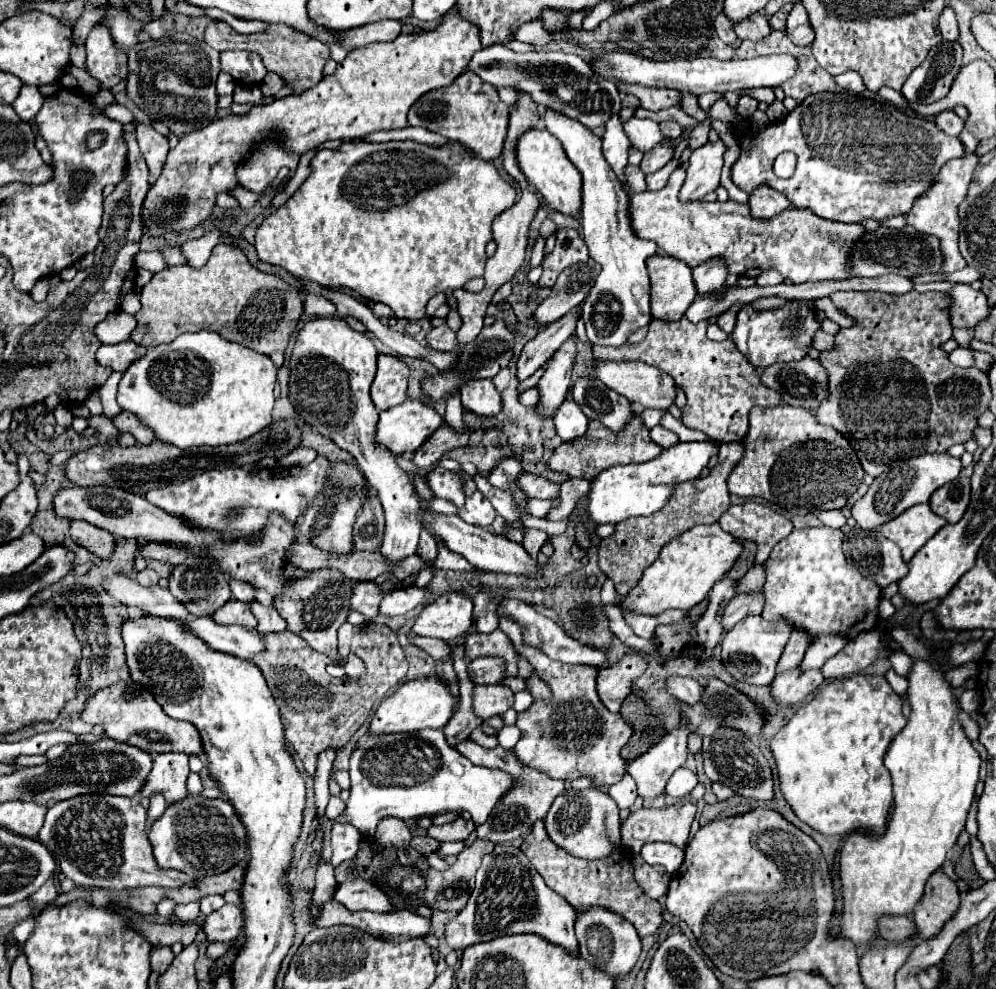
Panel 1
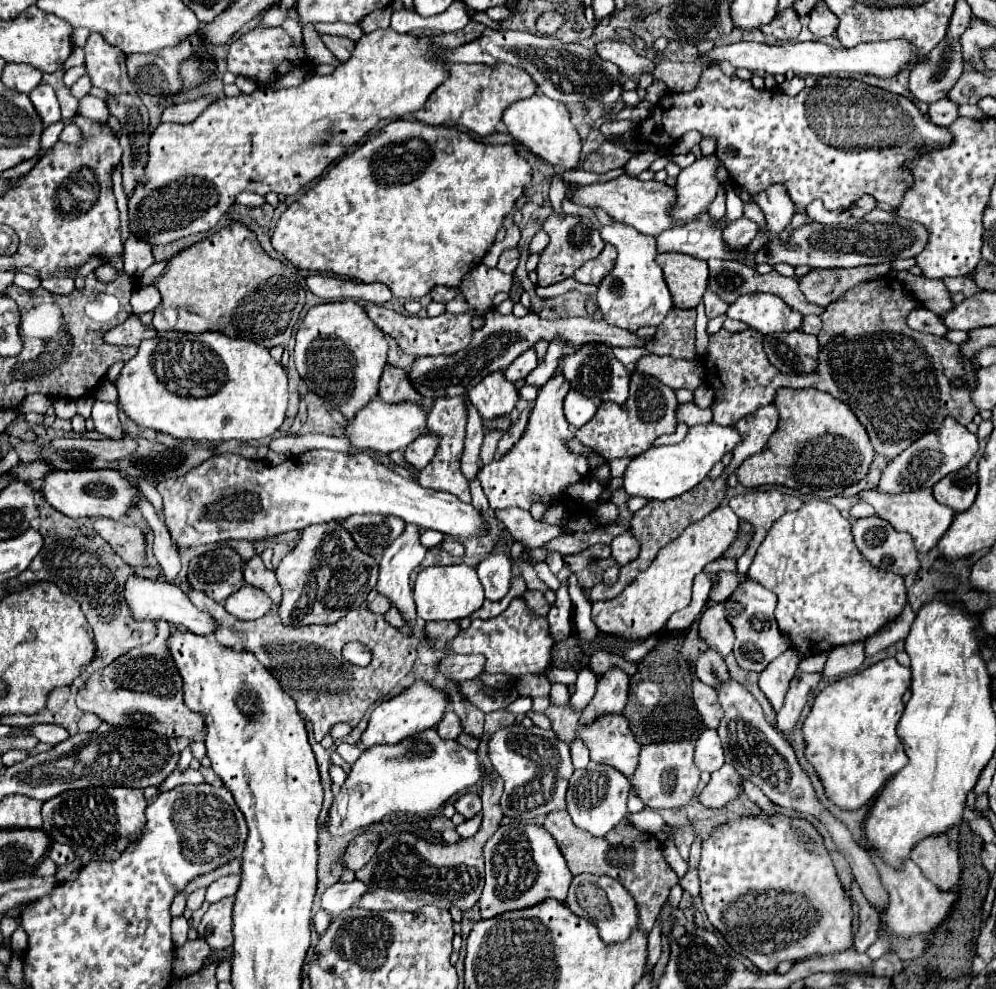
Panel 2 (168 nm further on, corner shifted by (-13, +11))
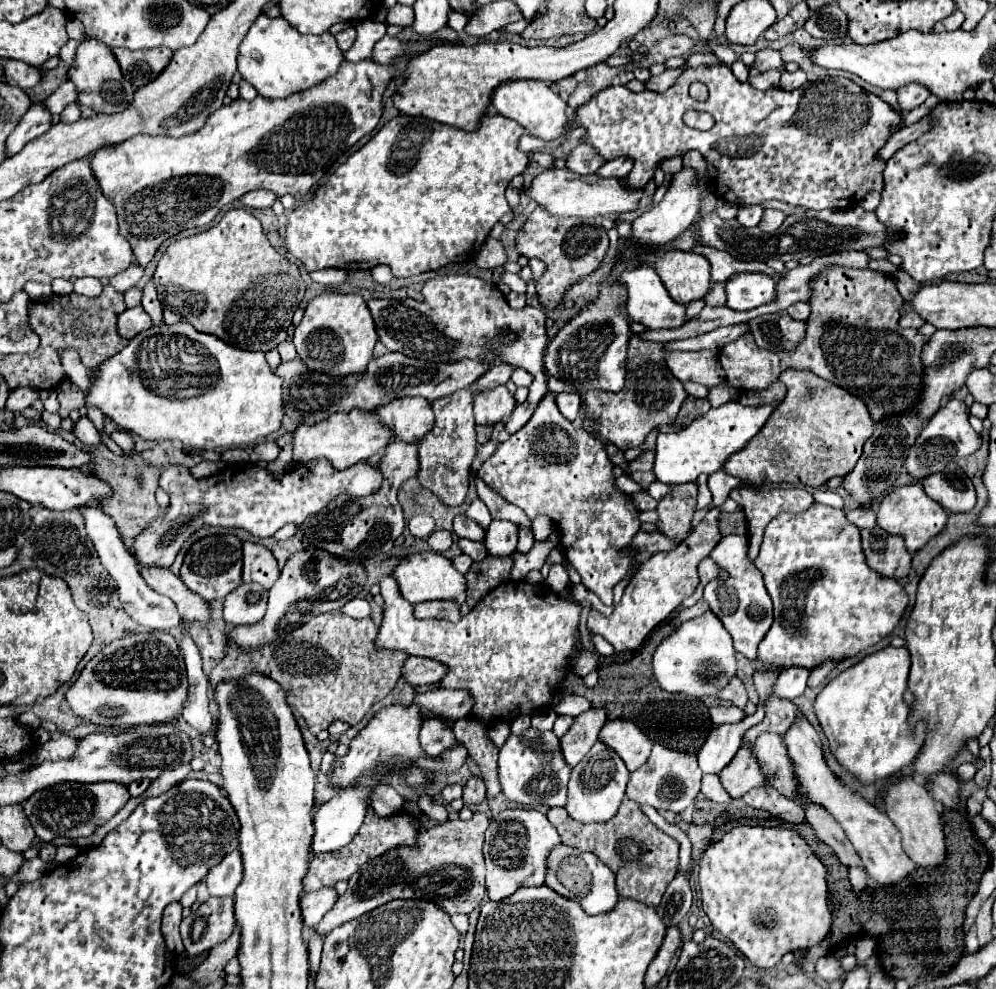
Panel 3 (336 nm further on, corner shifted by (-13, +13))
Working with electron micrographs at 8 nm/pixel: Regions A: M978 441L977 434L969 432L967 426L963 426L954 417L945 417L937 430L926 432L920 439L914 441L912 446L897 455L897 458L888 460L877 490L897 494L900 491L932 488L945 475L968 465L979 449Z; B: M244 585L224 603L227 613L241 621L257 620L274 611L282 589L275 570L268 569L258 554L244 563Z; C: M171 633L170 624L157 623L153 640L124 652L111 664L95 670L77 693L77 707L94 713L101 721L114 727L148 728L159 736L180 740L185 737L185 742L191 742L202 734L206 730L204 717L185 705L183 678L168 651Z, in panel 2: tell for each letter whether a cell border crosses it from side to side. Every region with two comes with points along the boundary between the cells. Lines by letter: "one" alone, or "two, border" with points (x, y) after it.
A: one
B: two, border (244, 584), (251, 584), (260, 588), (275, 606)
C: one

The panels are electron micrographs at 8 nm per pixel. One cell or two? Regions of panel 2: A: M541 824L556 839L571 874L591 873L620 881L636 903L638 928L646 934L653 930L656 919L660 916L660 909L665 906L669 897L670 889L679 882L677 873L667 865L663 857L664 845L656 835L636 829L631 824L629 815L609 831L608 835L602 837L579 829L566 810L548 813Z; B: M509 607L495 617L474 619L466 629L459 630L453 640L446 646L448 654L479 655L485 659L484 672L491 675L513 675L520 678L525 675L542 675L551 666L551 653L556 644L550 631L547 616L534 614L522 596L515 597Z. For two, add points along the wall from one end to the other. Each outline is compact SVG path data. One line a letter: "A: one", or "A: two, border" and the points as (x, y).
A: one
B: one

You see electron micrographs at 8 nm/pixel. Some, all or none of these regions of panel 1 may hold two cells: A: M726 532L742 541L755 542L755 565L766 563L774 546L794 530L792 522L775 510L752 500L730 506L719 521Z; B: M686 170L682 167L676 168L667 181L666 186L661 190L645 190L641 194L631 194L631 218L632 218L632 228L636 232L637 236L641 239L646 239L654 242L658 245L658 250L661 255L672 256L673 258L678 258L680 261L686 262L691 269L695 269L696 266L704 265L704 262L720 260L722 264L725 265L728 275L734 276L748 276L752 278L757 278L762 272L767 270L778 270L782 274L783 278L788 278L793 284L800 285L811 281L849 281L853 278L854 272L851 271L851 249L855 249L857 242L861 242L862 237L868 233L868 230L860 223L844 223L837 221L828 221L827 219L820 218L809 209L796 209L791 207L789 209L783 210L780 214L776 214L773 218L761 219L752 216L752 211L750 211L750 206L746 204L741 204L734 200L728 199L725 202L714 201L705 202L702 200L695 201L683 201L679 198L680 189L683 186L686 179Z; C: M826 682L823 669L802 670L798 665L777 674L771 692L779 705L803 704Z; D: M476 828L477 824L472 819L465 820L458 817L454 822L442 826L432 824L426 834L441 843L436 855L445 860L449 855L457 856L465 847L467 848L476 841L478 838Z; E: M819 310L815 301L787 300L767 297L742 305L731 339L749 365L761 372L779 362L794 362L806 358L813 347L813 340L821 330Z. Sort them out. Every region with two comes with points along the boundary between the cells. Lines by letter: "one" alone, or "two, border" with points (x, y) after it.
A: one
B: one
C: one
D: two, border (474, 832), (465, 839), (441, 843)
E: two, border (788, 301), (777, 307), (765, 309), (758, 309), (751, 305)

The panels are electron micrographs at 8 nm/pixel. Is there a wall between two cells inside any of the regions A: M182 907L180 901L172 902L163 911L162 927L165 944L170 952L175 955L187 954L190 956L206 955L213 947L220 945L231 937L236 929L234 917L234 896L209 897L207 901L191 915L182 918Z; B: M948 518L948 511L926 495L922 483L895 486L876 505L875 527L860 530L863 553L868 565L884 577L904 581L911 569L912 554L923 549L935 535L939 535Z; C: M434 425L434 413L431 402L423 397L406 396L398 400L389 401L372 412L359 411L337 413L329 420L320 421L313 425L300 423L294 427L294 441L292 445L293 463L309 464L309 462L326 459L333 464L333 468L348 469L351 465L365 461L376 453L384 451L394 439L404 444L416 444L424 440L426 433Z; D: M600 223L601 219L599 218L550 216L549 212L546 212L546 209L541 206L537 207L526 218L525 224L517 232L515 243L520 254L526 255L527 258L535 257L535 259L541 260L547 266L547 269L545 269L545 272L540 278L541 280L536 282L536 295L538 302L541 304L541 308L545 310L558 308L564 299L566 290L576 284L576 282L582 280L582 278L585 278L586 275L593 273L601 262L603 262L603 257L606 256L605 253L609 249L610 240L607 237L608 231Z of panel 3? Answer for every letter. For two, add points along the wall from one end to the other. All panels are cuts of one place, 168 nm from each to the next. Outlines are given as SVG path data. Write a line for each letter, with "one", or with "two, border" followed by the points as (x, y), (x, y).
A: two, border (182, 918), (179, 925), (179, 936), (185, 952)
B: two, border (875, 524), (888, 532), (899, 533), (904, 539), (905, 547), (911, 554)
C: two, border (376, 410), (375, 412), (381, 421), (393, 433), (395, 438)
D: one

